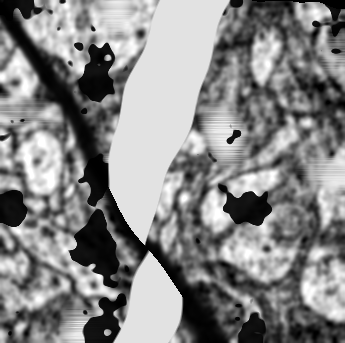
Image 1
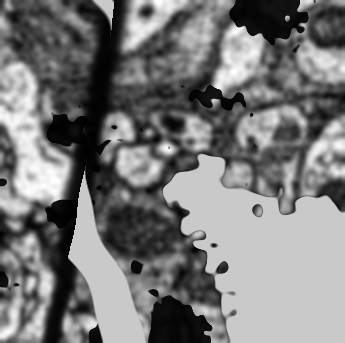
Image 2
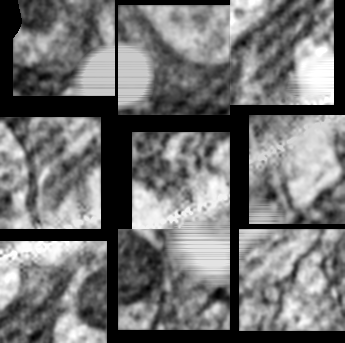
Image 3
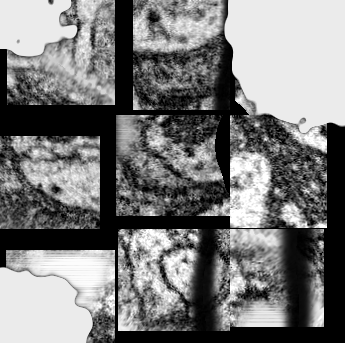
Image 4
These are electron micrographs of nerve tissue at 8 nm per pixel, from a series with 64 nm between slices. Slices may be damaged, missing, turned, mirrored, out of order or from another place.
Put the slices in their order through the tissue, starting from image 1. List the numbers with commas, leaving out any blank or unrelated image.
1, 4, 3, 2

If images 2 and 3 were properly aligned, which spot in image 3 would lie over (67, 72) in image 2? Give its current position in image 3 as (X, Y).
(280, 54)

